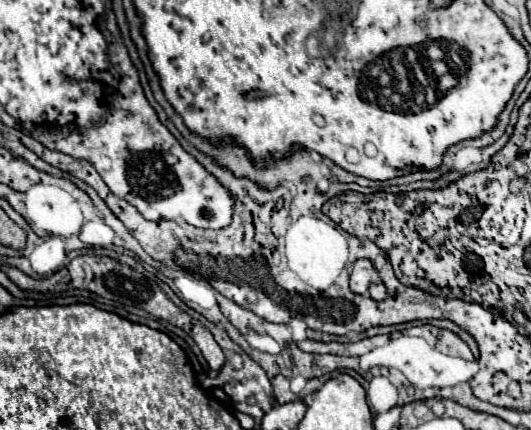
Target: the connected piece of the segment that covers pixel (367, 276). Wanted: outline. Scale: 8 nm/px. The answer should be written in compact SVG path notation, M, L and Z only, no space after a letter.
M356 260L350 274L350 290L356 294L368 294L368 288L374 278L374 266L370 260Z

